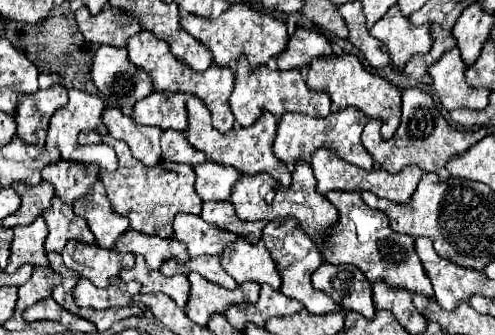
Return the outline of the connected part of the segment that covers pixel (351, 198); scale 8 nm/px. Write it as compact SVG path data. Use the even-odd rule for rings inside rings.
M332 190L330 202L338 208L338 222L328 230L328 234L316 242L324 260L330 264L354 264L358 266L370 282L384 280L390 286L402 286L410 292L420 292L424 296L434 296L432 284L422 270L422 264L414 252L414 238L398 234L390 228L388 216L382 210L372 210L364 204L360 194Z

